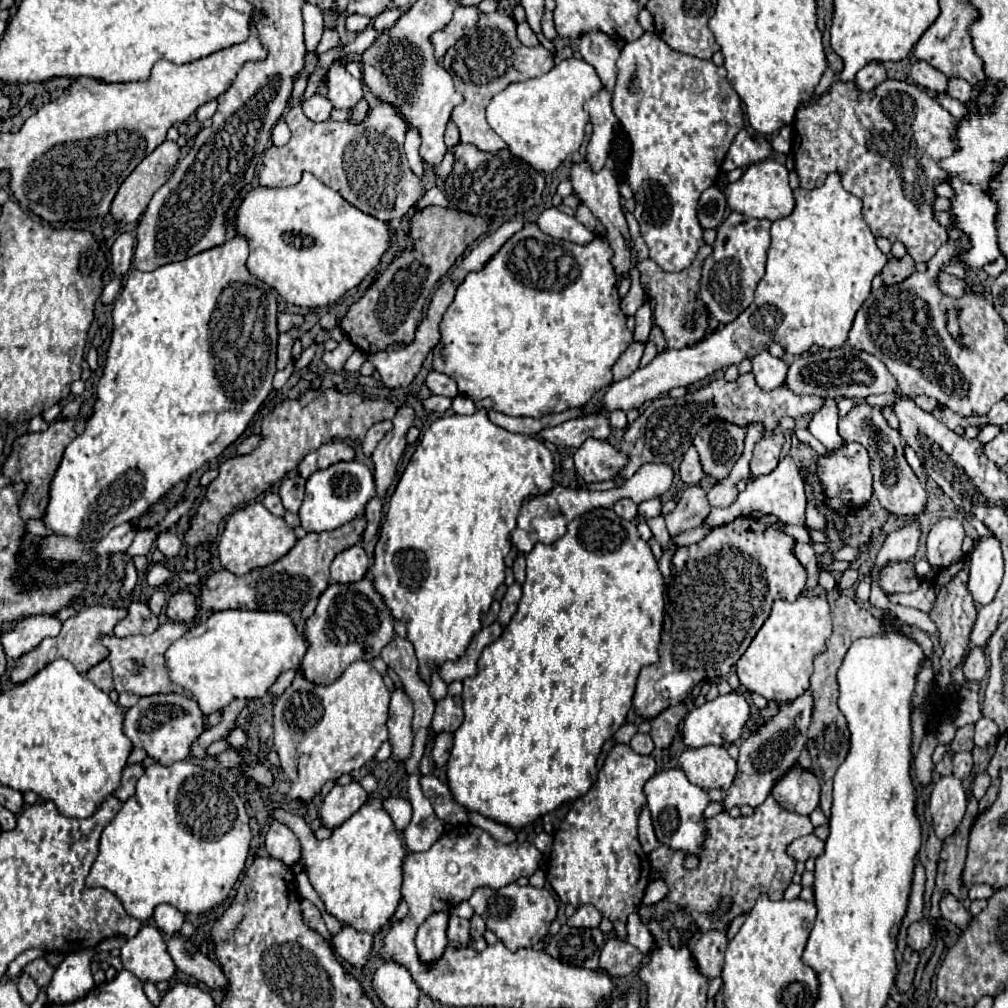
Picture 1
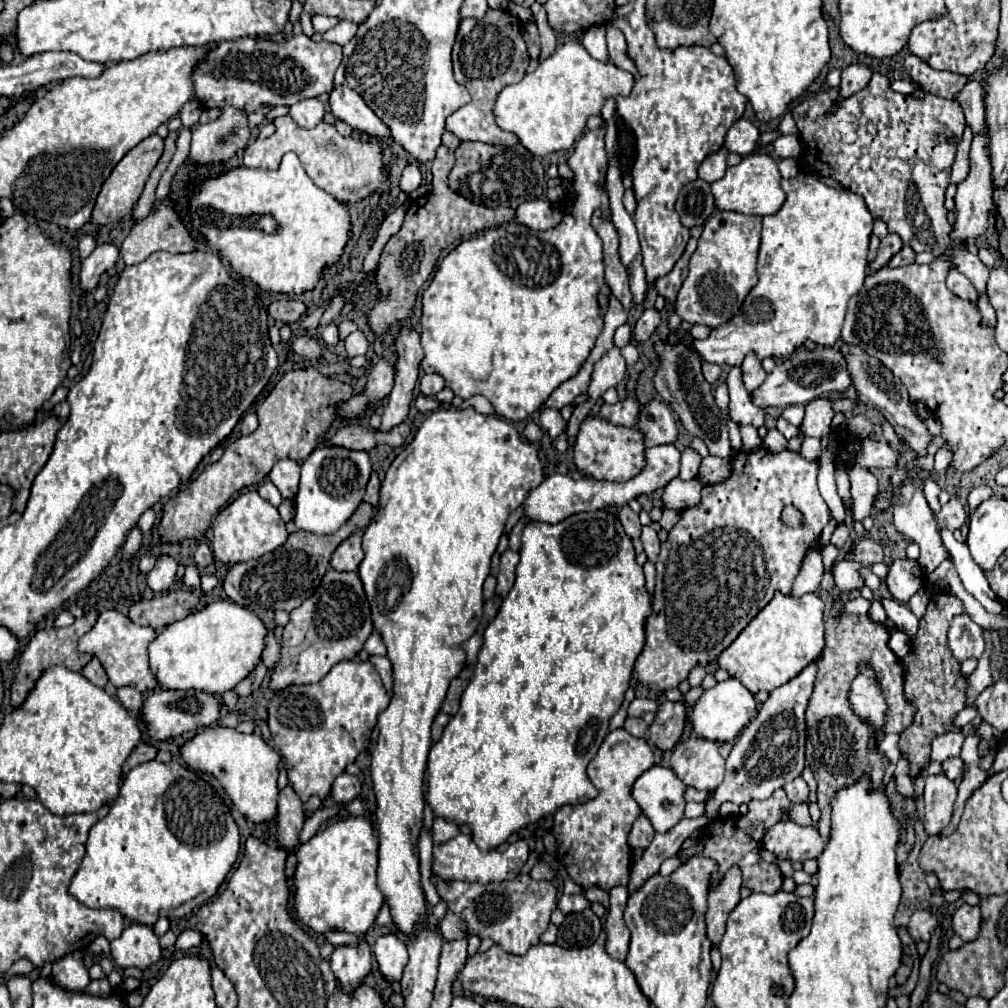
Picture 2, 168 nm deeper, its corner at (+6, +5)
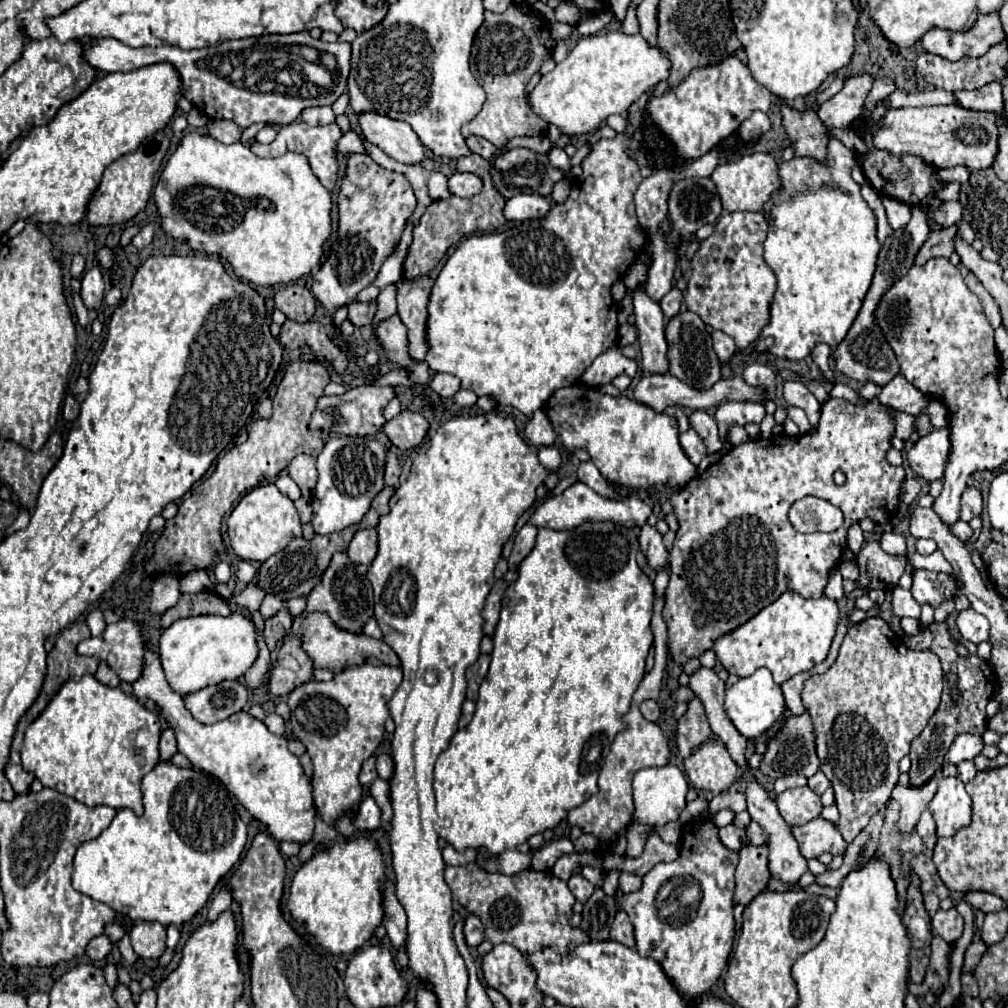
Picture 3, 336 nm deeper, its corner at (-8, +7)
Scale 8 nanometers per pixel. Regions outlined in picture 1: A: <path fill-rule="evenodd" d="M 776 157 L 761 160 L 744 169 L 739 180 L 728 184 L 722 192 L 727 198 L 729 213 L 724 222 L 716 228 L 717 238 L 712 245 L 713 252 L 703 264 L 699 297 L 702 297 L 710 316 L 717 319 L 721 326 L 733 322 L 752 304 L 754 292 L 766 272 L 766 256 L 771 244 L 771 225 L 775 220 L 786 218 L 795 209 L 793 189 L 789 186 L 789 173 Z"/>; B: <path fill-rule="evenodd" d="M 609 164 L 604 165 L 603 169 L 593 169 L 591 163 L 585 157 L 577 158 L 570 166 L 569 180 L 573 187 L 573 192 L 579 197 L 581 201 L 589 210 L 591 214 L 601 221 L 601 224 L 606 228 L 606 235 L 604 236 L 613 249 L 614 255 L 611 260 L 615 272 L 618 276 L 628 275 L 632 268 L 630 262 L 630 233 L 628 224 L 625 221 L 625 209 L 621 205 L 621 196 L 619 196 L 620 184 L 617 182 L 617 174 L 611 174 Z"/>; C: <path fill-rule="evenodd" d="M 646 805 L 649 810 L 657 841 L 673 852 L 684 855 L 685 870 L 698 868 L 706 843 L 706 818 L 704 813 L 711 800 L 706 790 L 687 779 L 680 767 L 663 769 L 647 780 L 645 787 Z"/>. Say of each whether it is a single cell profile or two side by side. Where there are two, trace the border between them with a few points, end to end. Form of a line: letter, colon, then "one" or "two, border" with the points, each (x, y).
A: two, border (729, 211), (738, 211), (759, 219), (766, 218), (772, 222)
B: one
C: one

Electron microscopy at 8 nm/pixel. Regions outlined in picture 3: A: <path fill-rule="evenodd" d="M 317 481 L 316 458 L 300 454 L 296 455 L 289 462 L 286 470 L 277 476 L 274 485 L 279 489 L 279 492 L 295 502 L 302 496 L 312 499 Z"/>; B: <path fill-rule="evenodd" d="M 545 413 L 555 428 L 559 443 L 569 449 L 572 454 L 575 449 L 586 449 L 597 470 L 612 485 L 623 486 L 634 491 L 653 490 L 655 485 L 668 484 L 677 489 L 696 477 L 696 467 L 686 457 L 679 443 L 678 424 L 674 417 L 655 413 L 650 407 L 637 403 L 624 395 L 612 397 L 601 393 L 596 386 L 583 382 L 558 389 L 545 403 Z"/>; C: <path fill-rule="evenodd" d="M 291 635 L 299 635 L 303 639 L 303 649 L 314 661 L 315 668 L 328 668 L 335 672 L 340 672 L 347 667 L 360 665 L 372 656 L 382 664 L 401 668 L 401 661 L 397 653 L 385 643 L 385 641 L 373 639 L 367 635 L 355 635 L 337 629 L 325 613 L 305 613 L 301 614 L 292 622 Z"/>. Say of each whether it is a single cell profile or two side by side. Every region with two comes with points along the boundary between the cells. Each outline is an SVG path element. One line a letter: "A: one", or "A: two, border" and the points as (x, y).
A: two, border (286, 470), (285, 472), (298, 486), (302, 495)
B: one
C: one

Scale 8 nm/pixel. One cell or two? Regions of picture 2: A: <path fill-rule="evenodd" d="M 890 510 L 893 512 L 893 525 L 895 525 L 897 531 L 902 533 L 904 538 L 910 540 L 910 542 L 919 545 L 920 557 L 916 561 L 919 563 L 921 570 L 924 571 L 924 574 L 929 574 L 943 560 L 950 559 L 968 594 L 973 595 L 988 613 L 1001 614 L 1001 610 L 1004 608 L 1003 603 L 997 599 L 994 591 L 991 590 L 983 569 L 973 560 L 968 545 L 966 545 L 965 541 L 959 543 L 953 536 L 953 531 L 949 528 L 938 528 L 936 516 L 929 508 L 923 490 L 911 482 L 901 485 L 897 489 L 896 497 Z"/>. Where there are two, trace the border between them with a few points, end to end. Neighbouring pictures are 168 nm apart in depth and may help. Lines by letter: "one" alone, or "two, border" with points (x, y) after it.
A: two, border (940, 528), (941, 540), (946, 546), (950, 558)

